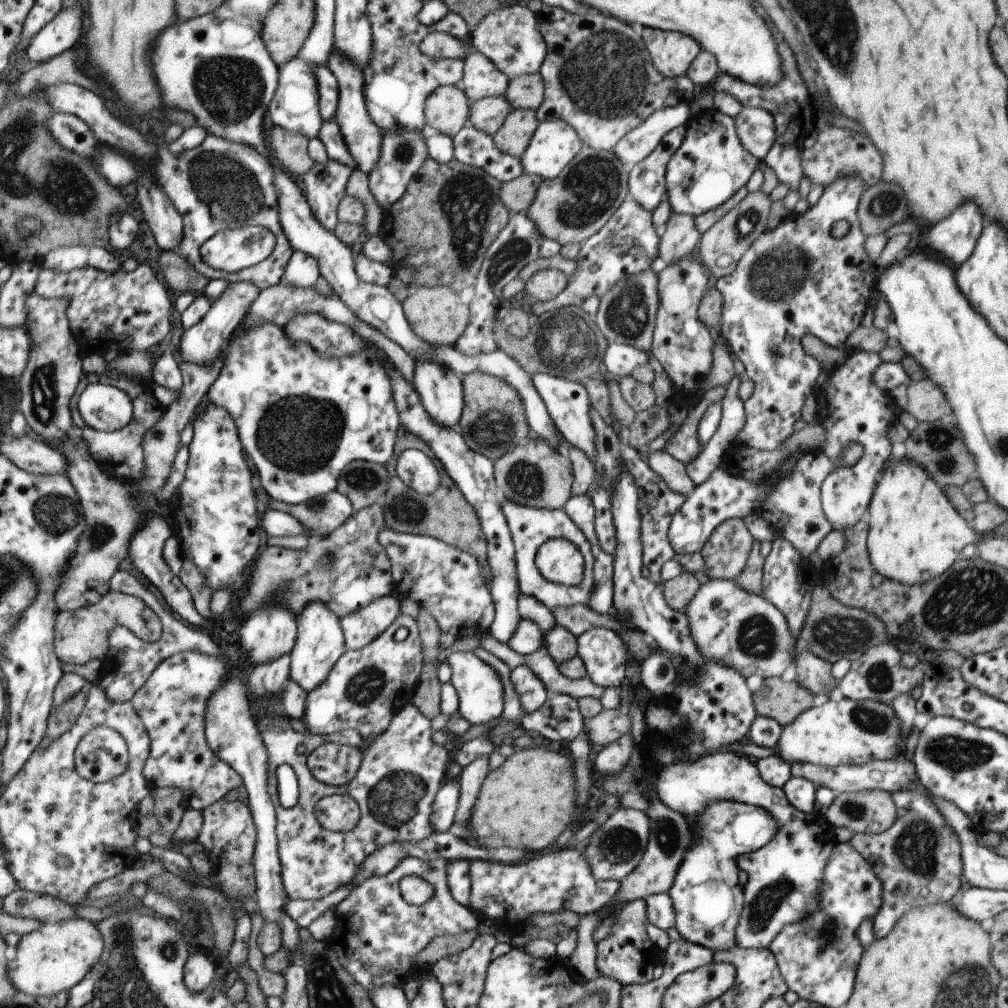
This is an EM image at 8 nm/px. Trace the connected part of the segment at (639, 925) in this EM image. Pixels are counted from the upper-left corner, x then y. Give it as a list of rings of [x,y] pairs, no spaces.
[[[643,899],[629,901],[620,908],[620,913],[615,916],[609,932],[595,943],[595,966],[598,976],[613,979],[621,986],[643,984],[651,980],[651,970],[657,954],[653,948],[649,948],[655,944],[647,938],[645,924],[646,902]]]

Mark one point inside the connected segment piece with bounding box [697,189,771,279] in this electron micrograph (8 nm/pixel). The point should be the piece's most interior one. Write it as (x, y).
(721, 246)

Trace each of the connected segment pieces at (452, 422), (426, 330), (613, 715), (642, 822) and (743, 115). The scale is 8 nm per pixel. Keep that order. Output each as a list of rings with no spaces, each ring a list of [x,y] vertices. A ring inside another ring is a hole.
[[[415,359],[412,382],[430,419],[445,428],[456,428],[464,408],[461,377],[437,361]]]
[[[437,284],[436,286],[420,285],[412,288],[410,295],[403,299],[401,306],[404,311],[405,320],[409,323],[409,328],[426,343],[434,347],[452,346],[465,331],[467,322],[467,308],[459,296],[449,290],[445,285]]]
[[[621,705],[614,709],[601,709],[584,723],[584,730],[591,744],[605,746],[629,733],[627,708]]]
[[[615,809],[607,820],[598,823],[596,831],[582,844],[582,852],[588,860],[592,874],[600,881],[620,882],[626,878],[639,863],[648,842],[648,828],[651,826],[645,813],[636,809]]]
[[[743,106],[734,117],[740,141],[754,157],[763,160],[775,142],[775,118],[766,109]]]

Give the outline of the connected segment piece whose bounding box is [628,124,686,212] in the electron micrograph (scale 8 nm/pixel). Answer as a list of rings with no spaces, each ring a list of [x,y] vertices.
[[[685,124],[670,130],[653,152],[632,165],[628,172],[628,198],[637,201],[649,212],[665,197],[664,175],[667,172],[668,160],[672,158],[677,147],[681,146],[685,131]]]

